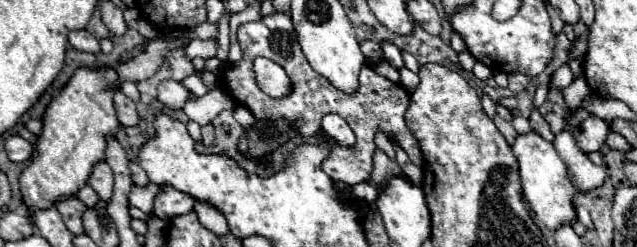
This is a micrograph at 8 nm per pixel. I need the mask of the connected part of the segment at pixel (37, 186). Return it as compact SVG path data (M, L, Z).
M77 68L61 94L47 106L35 154L21 174L21 194L29 212L49 208L57 200L77 194L85 186L93 164L103 160L105 136L115 134L119 128L113 108L115 80L117 74L113 68Z

